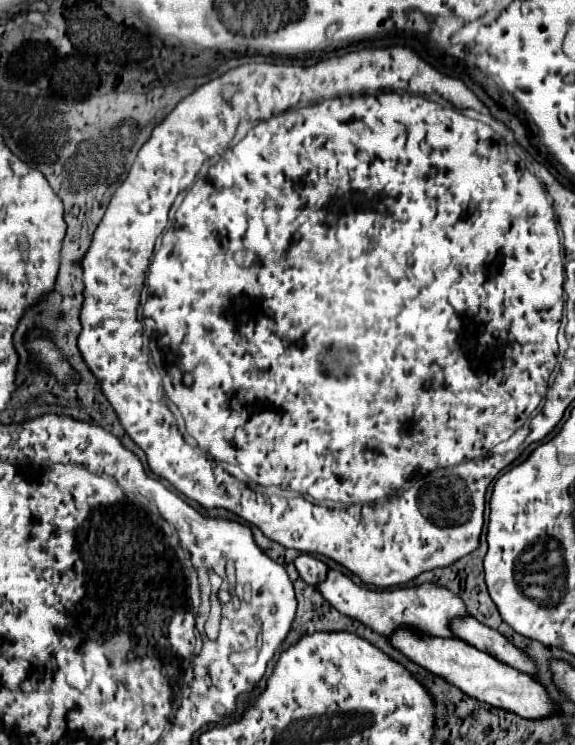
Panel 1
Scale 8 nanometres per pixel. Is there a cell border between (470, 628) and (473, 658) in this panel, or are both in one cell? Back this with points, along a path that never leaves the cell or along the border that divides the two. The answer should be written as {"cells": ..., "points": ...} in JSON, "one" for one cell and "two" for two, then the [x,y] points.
{"cells":"two","points":[[457,638],[466,641],[469,645],[477,647],[481,651],[485,651],[485,653],[489,653],[489,655],[493,655],[499,661],[533,676]]}

